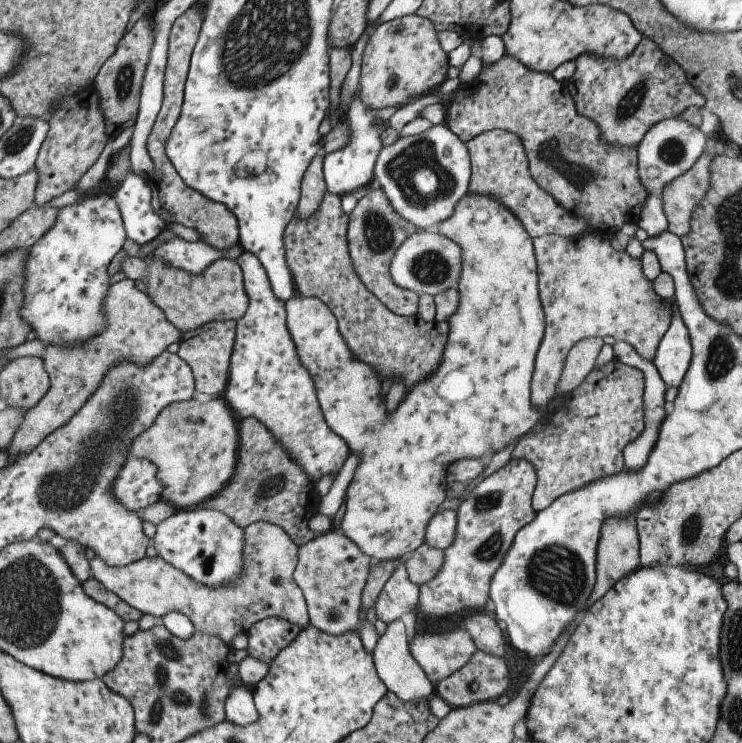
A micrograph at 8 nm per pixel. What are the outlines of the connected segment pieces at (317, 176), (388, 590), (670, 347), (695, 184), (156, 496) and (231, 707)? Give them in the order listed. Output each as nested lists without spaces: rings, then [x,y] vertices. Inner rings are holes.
[[[322,151],[317,152],[303,176],[301,197],[296,212],[296,216],[301,219],[309,219],[315,213],[327,190],[323,177],[323,158],[324,153]]]
[[[404,561],[394,569],[376,599],[374,607],[377,618],[388,624],[404,614],[414,612],[418,595],[419,586],[410,580]]]
[[[674,297],[671,304],[671,323],[660,339],[653,363],[665,385],[678,388],[692,360],[692,347],[688,329]]]
[[[706,151],[682,176],[663,190],[663,209],[671,233],[681,237],[691,229],[691,216],[710,186],[710,169],[716,152]]]
[[[130,456],[111,484],[114,500],[138,514],[147,506],[162,500],[162,491],[163,484],[158,480],[155,464]]]
[[[246,684],[236,685],[229,692],[224,704],[224,717],[226,720],[240,726],[256,722],[258,711],[253,701],[250,686]]]

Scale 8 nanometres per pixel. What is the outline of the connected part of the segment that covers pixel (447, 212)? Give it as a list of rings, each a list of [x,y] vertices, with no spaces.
[[[440,123],[420,134],[400,137],[394,144],[383,146],[374,170],[373,178],[380,182],[390,206],[421,231],[450,218],[456,204],[467,195],[471,158],[465,143]]]

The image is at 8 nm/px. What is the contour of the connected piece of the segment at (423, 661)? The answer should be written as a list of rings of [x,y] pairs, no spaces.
[[[460,629],[450,630],[450,632],[436,632],[436,634],[432,634],[432,632],[416,633],[413,642],[409,644],[409,649],[416,662],[420,663],[422,670],[434,684],[462,668],[477,650],[470,633]]]

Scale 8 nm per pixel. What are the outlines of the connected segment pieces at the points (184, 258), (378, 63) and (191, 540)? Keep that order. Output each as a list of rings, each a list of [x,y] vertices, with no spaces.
[[[180,237],[162,243],[153,252],[163,263],[187,270],[192,275],[201,275],[216,259],[237,259],[244,251],[240,242],[227,249],[219,249],[202,241],[191,243]]]
[[[408,14],[399,19],[380,23],[368,37],[362,58],[357,94],[371,110],[402,107],[426,93],[432,93],[447,80],[448,55],[440,47],[435,26],[427,18]]]
[[[177,509],[172,516],[155,527],[156,532],[150,539],[150,546],[153,545],[156,548],[157,555],[199,583],[217,587],[224,583],[233,583],[239,574],[243,573],[243,550],[246,548],[243,528],[237,527],[225,514],[210,509]]]

